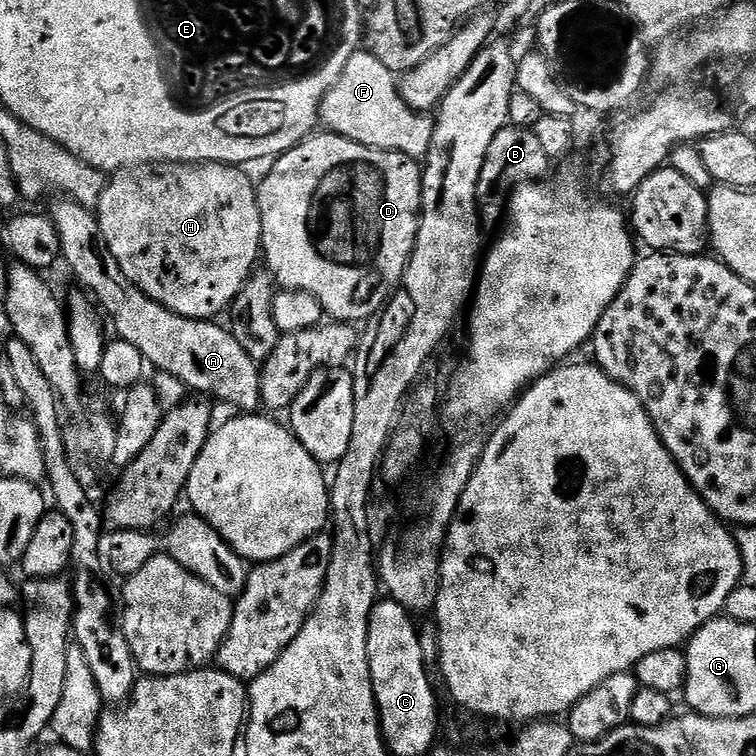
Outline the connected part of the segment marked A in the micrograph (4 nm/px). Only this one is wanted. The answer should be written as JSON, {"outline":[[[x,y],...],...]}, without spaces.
{"outline":[[[56,198],[52,202],[53,204],[46,208],[46,214],[54,222],[54,230],[58,230],[58,238],[62,238],[60,254],[63,263],[65,265],[68,263],[73,278],[82,284],[80,286],[83,291],[88,293],[91,299],[99,305],[103,315],[108,320],[112,319],[115,335],[121,340],[130,342],[130,346],[135,346],[138,354],[142,354],[144,361],[151,367],[153,364],[153,369],[156,372],[174,374],[174,378],[178,378],[178,382],[182,382],[185,389],[192,391],[193,388],[196,391],[193,393],[199,394],[201,397],[211,398],[213,401],[221,400],[222,403],[236,408],[232,410],[239,410],[244,414],[255,413],[262,404],[260,398],[261,365],[256,364],[254,358],[250,358],[250,354],[246,354],[246,350],[242,350],[242,345],[238,342],[238,338],[234,338],[232,331],[225,325],[223,328],[222,325],[216,324],[220,322],[215,319],[186,318],[182,314],[154,302],[154,298],[150,298],[145,292],[138,290],[138,286],[134,286],[134,282],[130,282],[130,278],[126,278],[122,266],[118,266],[118,258],[114,258],[114,254],[110,254],[110,246],[106,246],[104,235],[100,229],[100,221],[95,211],[83,208],[81,204],[71,198]]]}

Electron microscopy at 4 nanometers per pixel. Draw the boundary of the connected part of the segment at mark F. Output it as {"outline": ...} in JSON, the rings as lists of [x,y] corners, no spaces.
{"outline":[[[358,50],[348,59],[338,82],[328,88],[320,104],[323,127],[337,136],[387,152],[401,152],[411,160],[423,161],[430,150],[433,121],[406,106],[400,97],[397,77],[367,50]]]}

